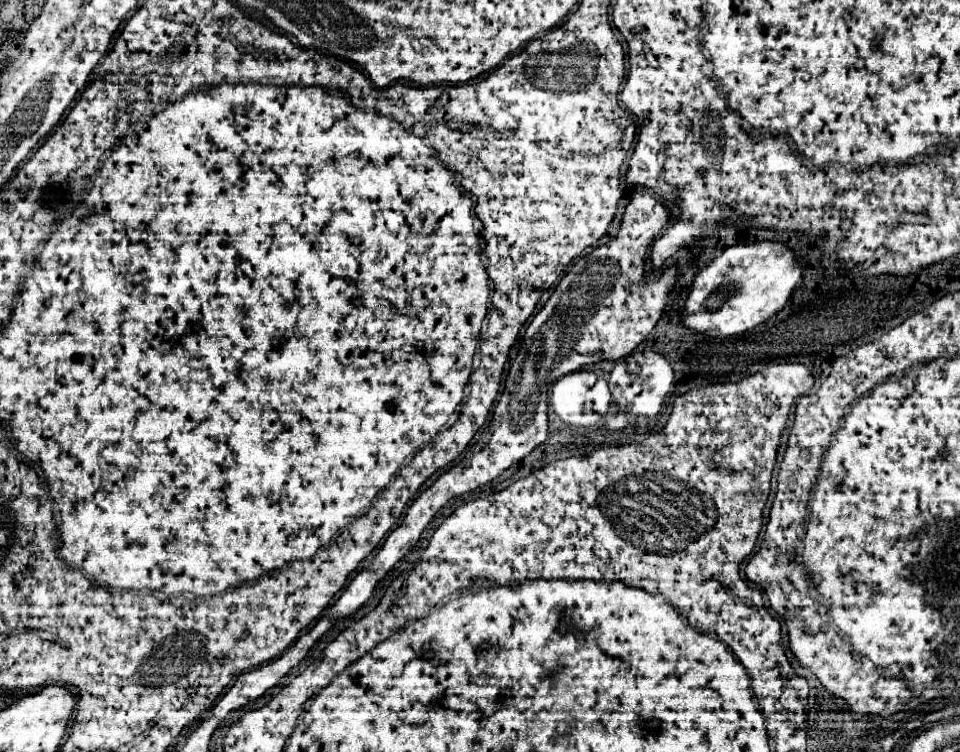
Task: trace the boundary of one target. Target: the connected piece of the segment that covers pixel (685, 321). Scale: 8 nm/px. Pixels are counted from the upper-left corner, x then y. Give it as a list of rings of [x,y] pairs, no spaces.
[[[757,241],[727,247],[697,273],[683,307],[681,325],[691,333],[717,339],[741,335],[783,309],[801,279],[803,263],[781,243]]]

